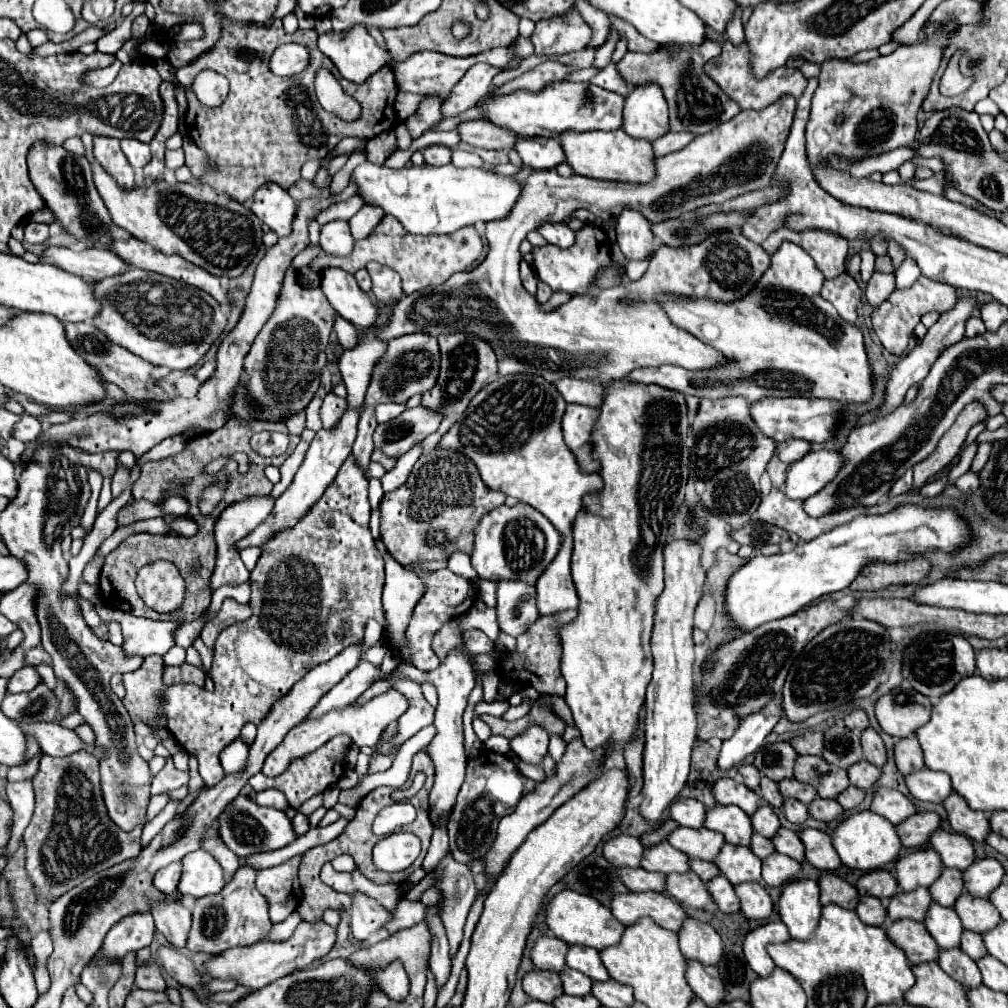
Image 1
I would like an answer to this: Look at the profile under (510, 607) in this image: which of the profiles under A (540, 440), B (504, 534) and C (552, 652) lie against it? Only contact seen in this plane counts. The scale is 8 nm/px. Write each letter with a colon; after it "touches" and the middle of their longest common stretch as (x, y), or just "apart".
A: touches (535, 600)
B: touches (516, 580)
C: touches (528, 626)

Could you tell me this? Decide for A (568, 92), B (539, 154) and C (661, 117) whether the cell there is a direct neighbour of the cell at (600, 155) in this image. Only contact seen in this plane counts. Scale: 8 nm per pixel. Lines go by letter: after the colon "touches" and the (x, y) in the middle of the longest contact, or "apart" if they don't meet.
A: touches (589, 131)
B: touches (563, 150)
C: touches (635, 139)

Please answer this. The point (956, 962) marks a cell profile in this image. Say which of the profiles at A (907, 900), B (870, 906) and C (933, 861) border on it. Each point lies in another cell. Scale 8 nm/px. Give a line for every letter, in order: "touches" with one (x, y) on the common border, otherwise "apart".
A: apart
B: apart
C: apart

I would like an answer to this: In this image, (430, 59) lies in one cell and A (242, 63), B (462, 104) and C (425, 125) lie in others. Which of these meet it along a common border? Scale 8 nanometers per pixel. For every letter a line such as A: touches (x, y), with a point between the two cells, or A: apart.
A: touches (394, 78)
B: touches (468, 70)
C: touches (434, 95)

